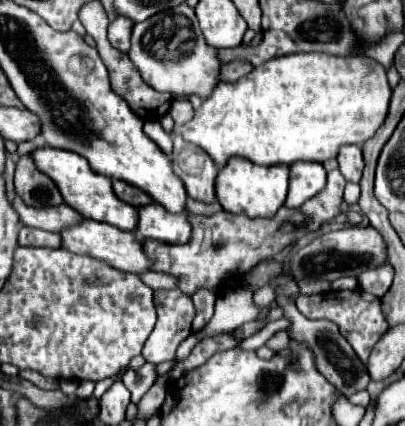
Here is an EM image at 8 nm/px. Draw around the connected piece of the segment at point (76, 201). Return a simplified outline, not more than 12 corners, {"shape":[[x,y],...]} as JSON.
{"shape":[[35,148],[39,172],[67,206],[133,232],[137,208],[115,198],[111,178],[85,158]]}

